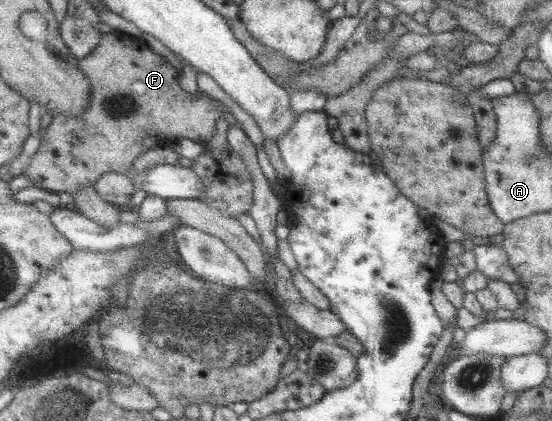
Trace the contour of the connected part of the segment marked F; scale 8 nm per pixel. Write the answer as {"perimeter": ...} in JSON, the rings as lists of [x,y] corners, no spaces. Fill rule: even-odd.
{"perimeter":[[[110,32],[101,33],[99,37],[99,43],[89,51],[89,53],[78,60],[79,70],[85,74],[85,78],[89,80],[89,106],[86,106],[86,110],[81,116],[77,118],[71,118],[68,116],[63,116],[62,114],[56,114],[50,117],[52,121],[48,126],[48,129],[39,131],[40,133],[40,143],[39,148],[35,151],[33,157],[27,165],[27,169],[21,175],[27,176],[29,180],[33,183],[33,186],[41,188],[50,193],[61,193],[65,192],[73,195],[76,189],[81,187],[94,186],[97,179],[103,174],[108,172],[115,172],[119,174],[127,174],[132,170],[133,161],[137,156],[142,155],[144,152],[151,148],[161,148],[169,147],[175,138],[186,138],[198,144],[204,145],[207,143],[211,136],[215,132],[215,122],[217,119],[222,117],[222,111],[216,107],[215,100],[211,96],[207,95],[205,92],[199,91],[197,89],[195,92],[187,92],[179,86],[180,72],[169,62],[167,62],[163,57],[153,52],[148,48],[142,47],[142,43],[139,40],[133,39],[131,36],[124,33]]]}

